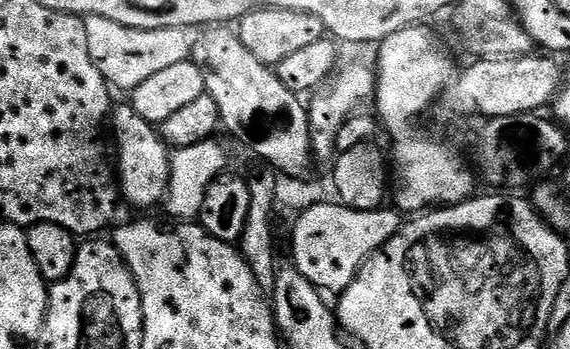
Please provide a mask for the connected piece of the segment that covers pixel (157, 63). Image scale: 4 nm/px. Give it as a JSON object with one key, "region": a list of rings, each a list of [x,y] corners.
{"region":[[[87,16],[85,21],[88,50],[92,54],[92,62],[96,62],[100,74],[111,89],[133,90],[136,86],[140,86],[140,82],[152,78],[167,66],[176,66],[176,62],[191,59],[192,36],[185,28],[132,30],[116,22],[108,22],[108,18]]]}

